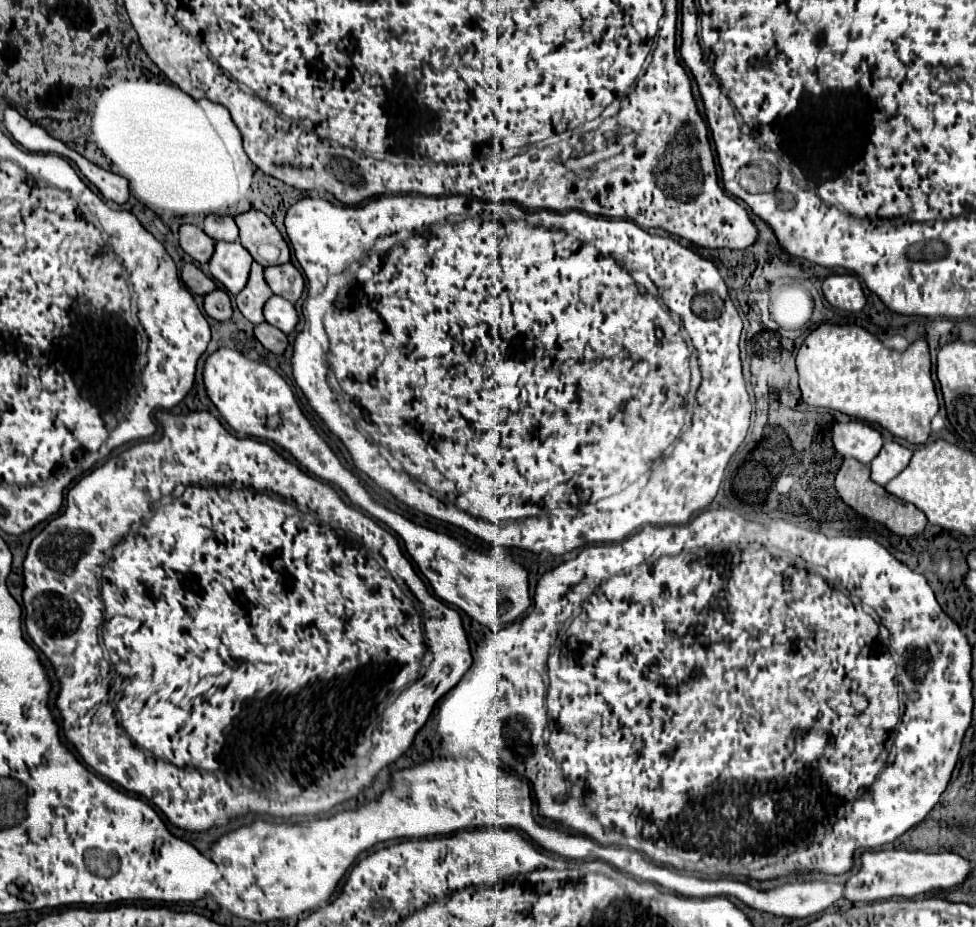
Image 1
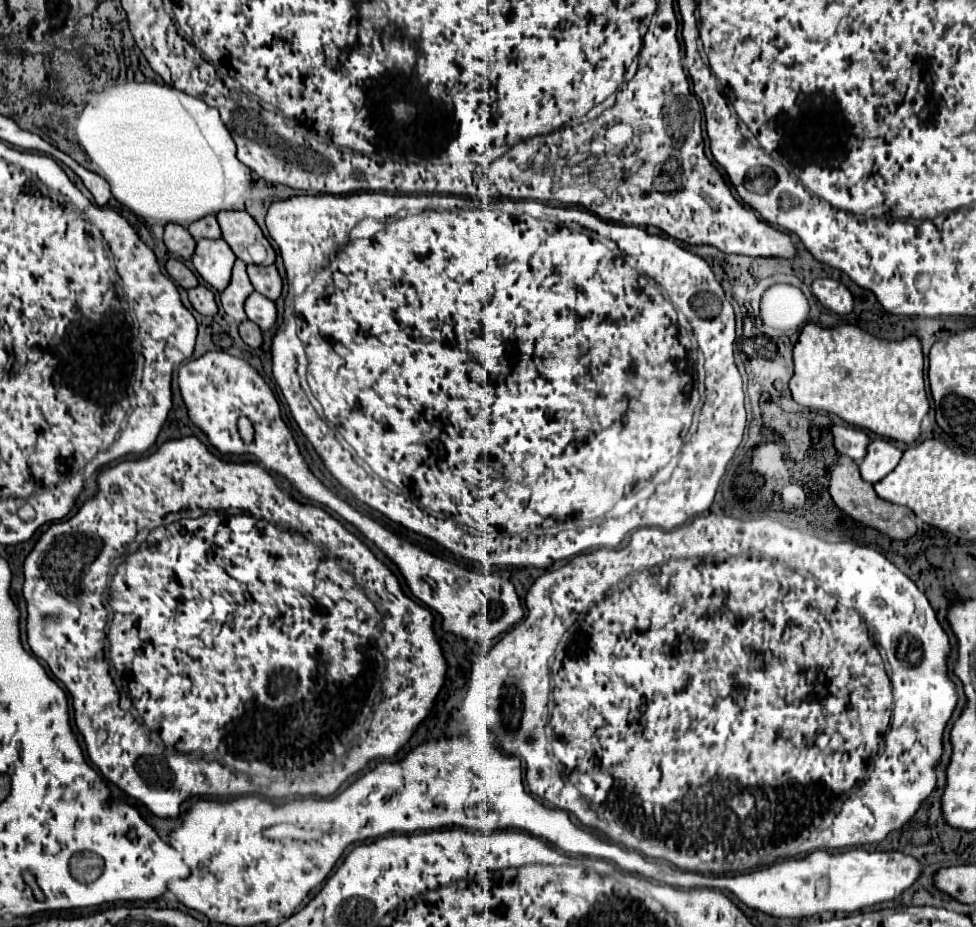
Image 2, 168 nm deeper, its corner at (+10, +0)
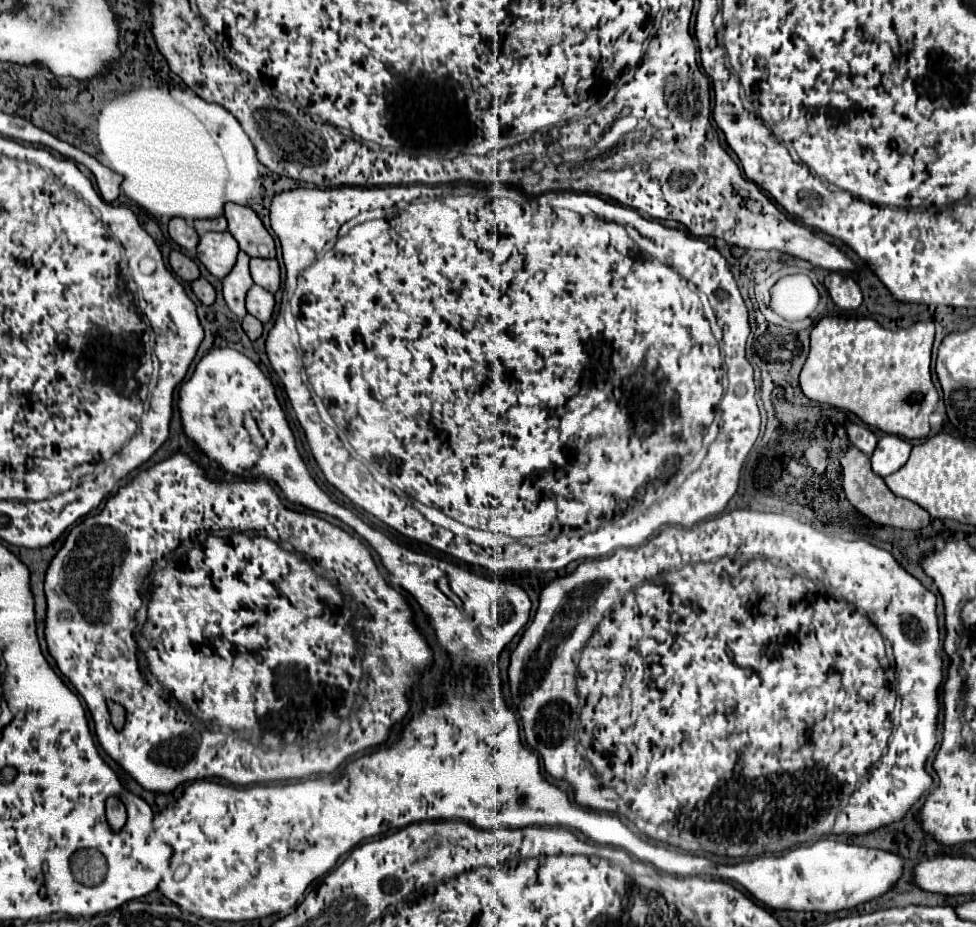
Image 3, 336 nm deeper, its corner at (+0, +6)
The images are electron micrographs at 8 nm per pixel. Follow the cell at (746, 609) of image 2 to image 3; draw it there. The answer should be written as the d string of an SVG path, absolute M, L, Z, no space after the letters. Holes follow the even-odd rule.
M732 510L692 528L666 526L651 538L638 547L616 548L608 558L584 560L572 574L552 580L540 592L536 616L510 654L510 696L520 712L526 744L542 756L546 774L568 782L580 806L620 814L652 840L686 852L710 852L728 858L776 854L828 834L868 834L902 820L932 786L926 760L938 744L938 690L944 682L936 596L908 574L890 552L864 540L846 542L826 536L784 514ZM576 644L582 644L578 656ZM576 700L580 700L578 726ZM566 740L574 742L574 748Z

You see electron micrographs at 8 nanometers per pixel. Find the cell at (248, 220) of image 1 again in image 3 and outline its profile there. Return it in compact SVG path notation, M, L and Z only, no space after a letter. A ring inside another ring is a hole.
M228 202L224 216L228 218L228 232L238 240L240 250L244 250L248 256L262 256L262 258L276 256L274 238L268 234L262 220L256 216L252 208ZM260 246L266 248L262 248L260 252Z

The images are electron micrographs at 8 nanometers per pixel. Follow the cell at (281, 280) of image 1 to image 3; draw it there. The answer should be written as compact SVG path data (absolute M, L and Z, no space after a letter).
M252 258L250 260L250 274L254 278L254 284L270 290L276 294L280 290L282 278L280 278L280 266L278 260L266 260L266 258Z

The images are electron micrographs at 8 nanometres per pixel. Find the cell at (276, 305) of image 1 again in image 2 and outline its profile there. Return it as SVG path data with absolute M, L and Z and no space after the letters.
M252 292L246 302L244 302L244 310L248 320L252 320L254 324L260 326L260 330L268 330L274 326L276 322L276 306L272 300L268 300L266 296Z

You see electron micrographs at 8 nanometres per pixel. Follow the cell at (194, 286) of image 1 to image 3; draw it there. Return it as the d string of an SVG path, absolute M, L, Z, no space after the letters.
M174 250L170 252L170 258L168 258L172 270L176 272L176 276L180 276L182 280L186 282L194 282L200 278L200 270L198 270L198 264L194 260L190 260L188 256L184 256L182 252Z

